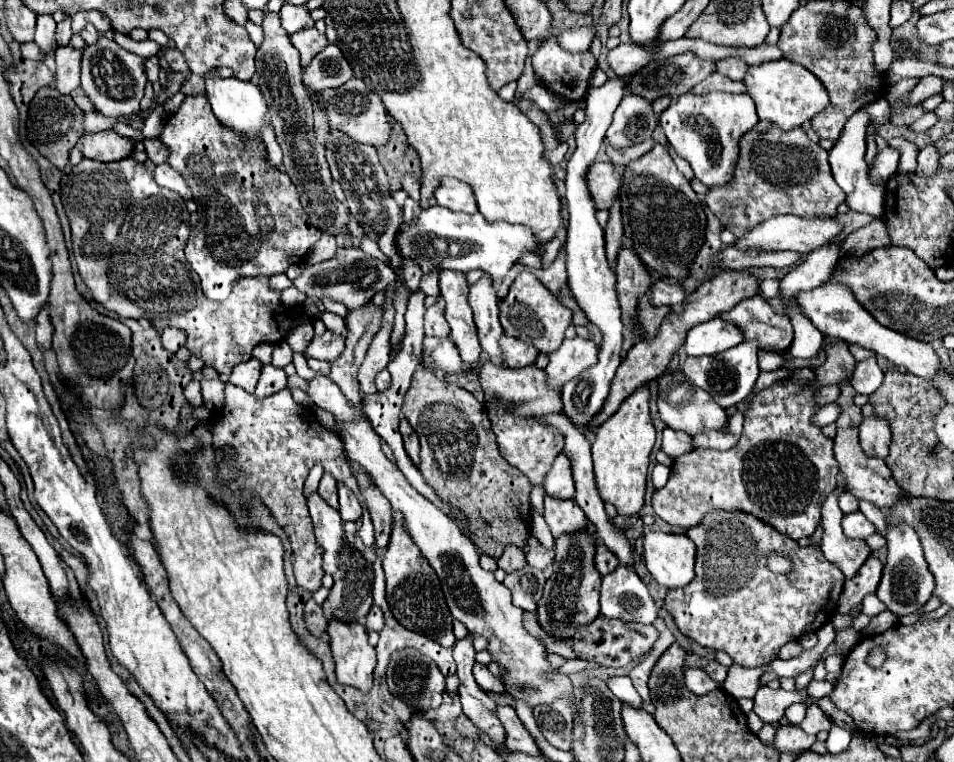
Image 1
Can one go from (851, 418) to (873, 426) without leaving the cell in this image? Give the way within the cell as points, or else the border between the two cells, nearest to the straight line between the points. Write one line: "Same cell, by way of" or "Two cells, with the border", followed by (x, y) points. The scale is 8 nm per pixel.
Two cells, with the border (863, 420), (863, 423), (859, 426), (858, 433), (862, 451), (866, 455), (882, 458), (885, 460)

